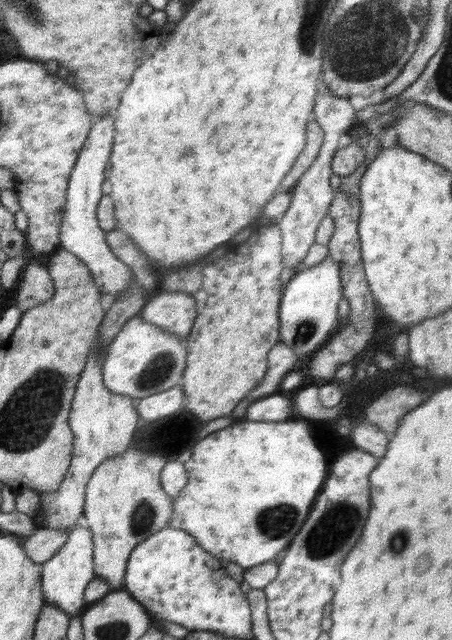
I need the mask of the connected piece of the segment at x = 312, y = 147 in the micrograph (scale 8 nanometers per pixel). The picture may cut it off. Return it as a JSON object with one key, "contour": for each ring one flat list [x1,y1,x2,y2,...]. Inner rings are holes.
{"contour":[[310,120,306,125,306,144,298,158,293,162,289,172,279,183,276,193,287,192,295,185,295,182,311,167,318,156,321,144,324,140,324,131,315,120]]}

